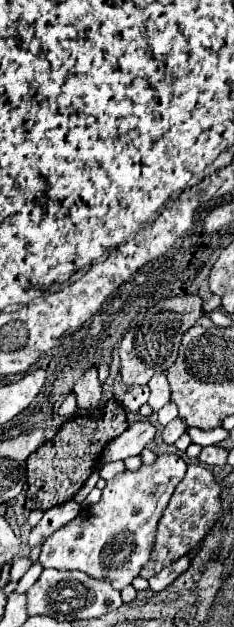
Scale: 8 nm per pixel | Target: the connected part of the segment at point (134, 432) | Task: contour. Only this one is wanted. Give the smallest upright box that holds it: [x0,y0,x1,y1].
[94,421,156,471]

